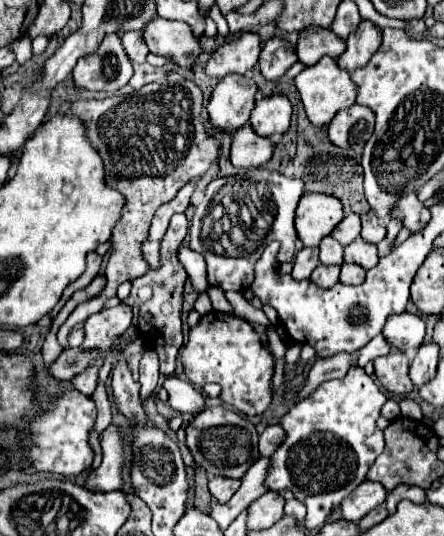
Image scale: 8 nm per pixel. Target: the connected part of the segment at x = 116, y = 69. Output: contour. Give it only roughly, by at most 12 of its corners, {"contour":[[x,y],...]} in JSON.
{"contour":[[120,35],[78,59],[78,87],[114,93],[132,77]]}

